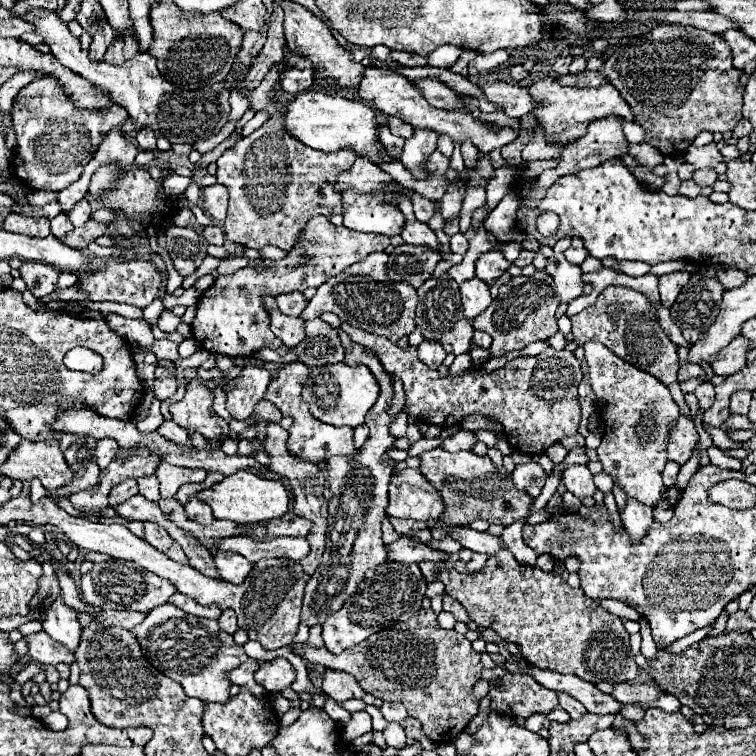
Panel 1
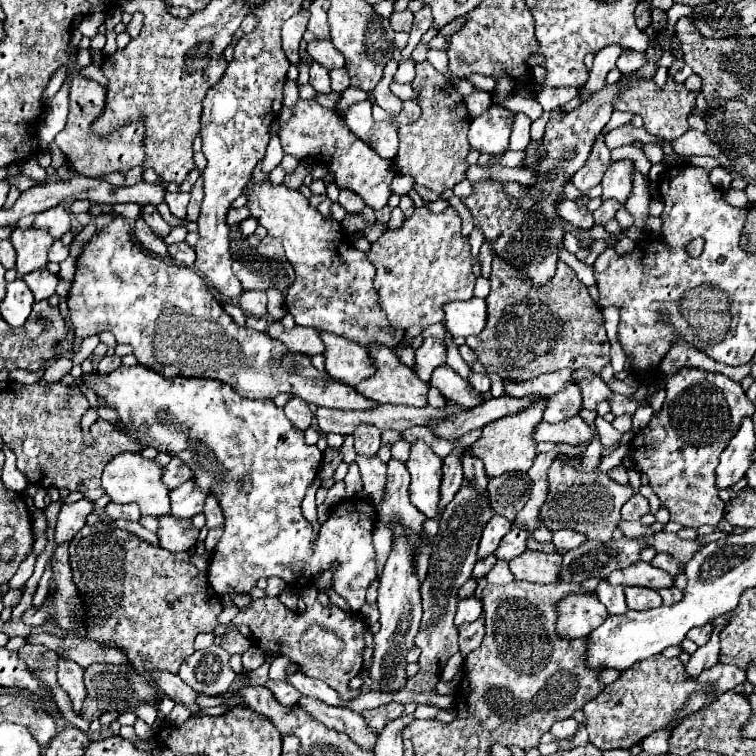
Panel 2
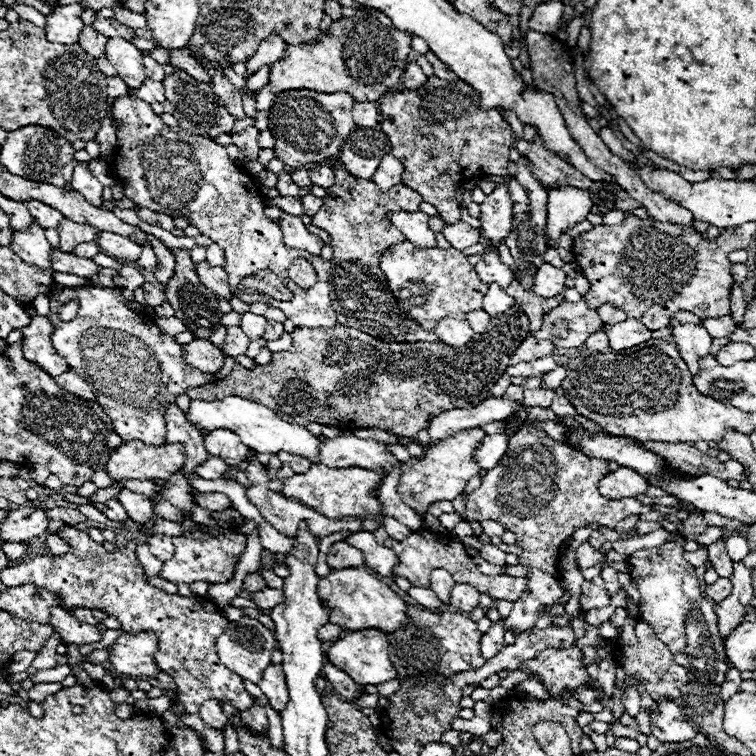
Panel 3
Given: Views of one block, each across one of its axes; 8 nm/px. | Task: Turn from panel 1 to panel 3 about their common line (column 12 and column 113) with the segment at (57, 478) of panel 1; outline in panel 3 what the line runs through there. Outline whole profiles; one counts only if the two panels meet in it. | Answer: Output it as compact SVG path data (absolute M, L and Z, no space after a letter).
M138 440L124 442L118 452L110 454L106 474L114 480L144 480L144 478L166 478L184 466L184 446L164 444L146 446Z

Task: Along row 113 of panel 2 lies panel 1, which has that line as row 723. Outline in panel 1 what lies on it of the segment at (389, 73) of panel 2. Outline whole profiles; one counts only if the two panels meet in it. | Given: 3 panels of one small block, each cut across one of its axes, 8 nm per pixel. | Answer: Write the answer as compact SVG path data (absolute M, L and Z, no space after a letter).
M390 722L384 730L382 730L384 738L386 738L386 744L390 748L404 748L406 746L406 734L404 734L404 728L396 722Z

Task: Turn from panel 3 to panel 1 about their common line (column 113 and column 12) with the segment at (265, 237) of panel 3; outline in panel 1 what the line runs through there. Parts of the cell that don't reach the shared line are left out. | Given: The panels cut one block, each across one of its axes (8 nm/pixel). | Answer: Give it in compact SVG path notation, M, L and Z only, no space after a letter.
M48 76L34 80L20 90L12 108L12 122L18 136L18 146L10 164L12 174L32 190L60 192L78 180L94 148L102 142L102 136L110 132L110 128L122 126L126 120L128 112L120 104L110 104L100 110L74 108L58 78Z

